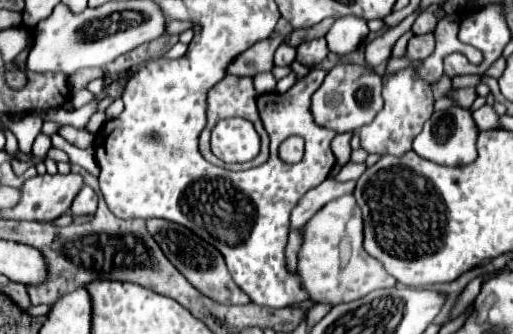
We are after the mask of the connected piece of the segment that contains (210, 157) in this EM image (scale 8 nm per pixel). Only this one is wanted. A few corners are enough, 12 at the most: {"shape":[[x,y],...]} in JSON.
{"shape":[[211,127],[199,135],[199,151],[207,161],[219,165],[221,159],[209,149]]}

